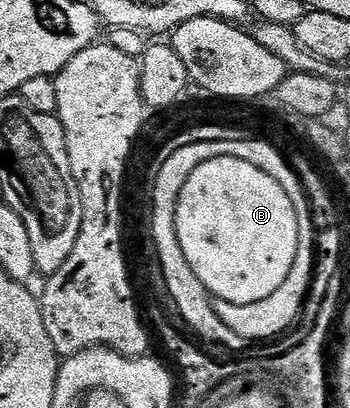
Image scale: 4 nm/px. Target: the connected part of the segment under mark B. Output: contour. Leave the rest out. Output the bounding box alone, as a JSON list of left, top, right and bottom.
[176,158,300,304]

